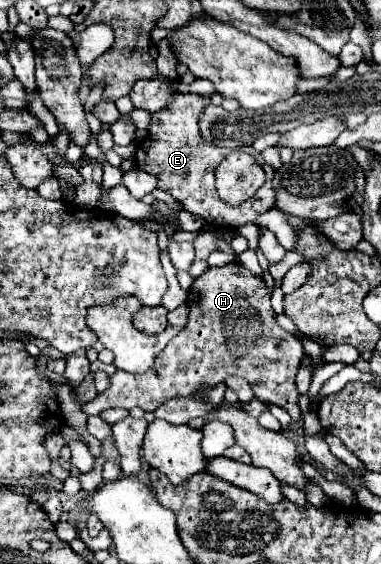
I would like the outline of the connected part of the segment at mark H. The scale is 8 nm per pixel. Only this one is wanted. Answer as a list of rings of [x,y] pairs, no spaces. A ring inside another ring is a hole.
[[[238,262],[222,268],[208,268],[188,290],[188,304],[190,316],[186,328],[172,338],[162,352],[164,358],[160,360],[158,372],[160,392],[182,392],[180,396],[192,396],[200,384],[216,386],[228,376],[242,376],[252,386],[258,400],[280,406],[298,420],[296,374],[304,348],[298,338],[274,322],[270,292],[264,282]]]

